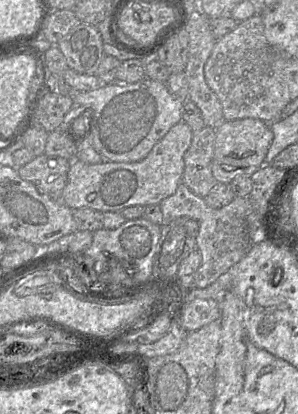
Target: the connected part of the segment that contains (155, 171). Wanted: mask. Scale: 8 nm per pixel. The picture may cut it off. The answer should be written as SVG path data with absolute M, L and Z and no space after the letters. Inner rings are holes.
M184 121L174 125L148 155L137 162L102 161L88 164L70 160L67 183L61 201L70 209L90 208L99 212L121 212L130 206L159 205L182 183L184 155L191 145L193 130Z

